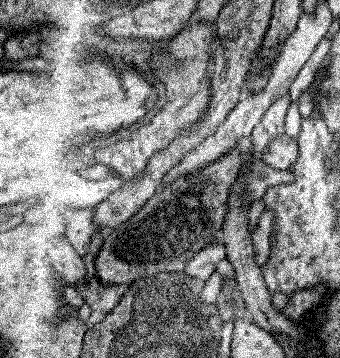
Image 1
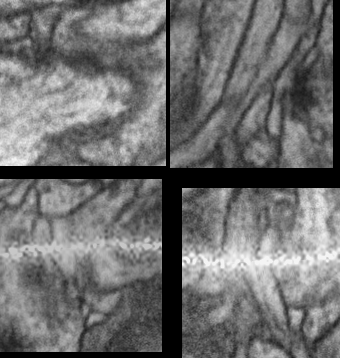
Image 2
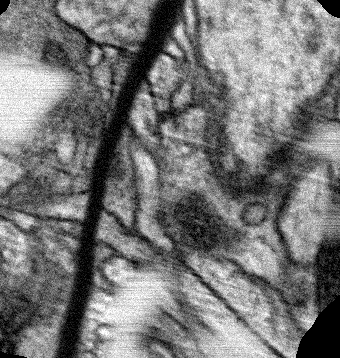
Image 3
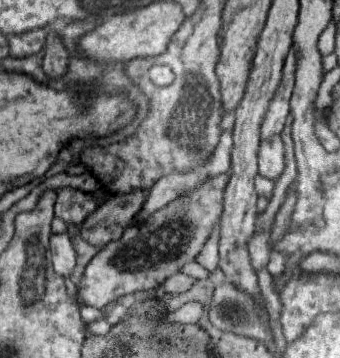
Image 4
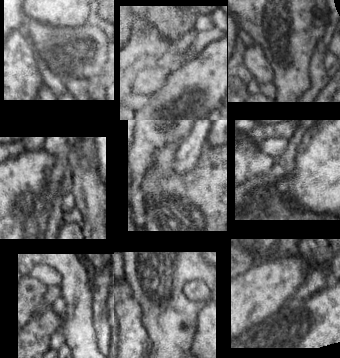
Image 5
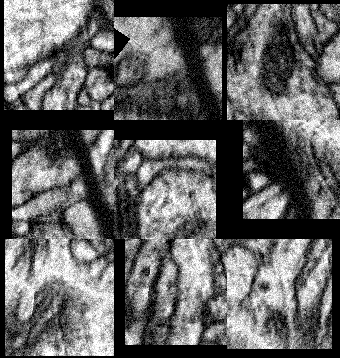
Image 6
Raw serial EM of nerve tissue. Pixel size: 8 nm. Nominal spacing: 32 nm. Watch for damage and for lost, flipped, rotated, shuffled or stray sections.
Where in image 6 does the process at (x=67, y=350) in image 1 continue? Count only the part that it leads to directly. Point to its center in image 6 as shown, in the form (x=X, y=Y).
(x=269, y=72)

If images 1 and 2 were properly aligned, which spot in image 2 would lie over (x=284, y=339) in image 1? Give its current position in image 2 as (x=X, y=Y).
(x=302, y=356)

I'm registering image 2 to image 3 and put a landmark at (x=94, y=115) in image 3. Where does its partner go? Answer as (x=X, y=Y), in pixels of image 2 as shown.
(x=149, y=292)

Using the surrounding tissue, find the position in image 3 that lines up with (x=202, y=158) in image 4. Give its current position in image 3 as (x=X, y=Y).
(x=157, y=211)

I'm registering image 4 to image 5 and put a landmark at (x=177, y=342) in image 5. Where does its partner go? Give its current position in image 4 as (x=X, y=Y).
(x=192, y=29)

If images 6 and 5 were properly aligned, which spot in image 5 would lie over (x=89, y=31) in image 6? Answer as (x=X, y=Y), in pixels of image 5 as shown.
(x=294, y=152)

